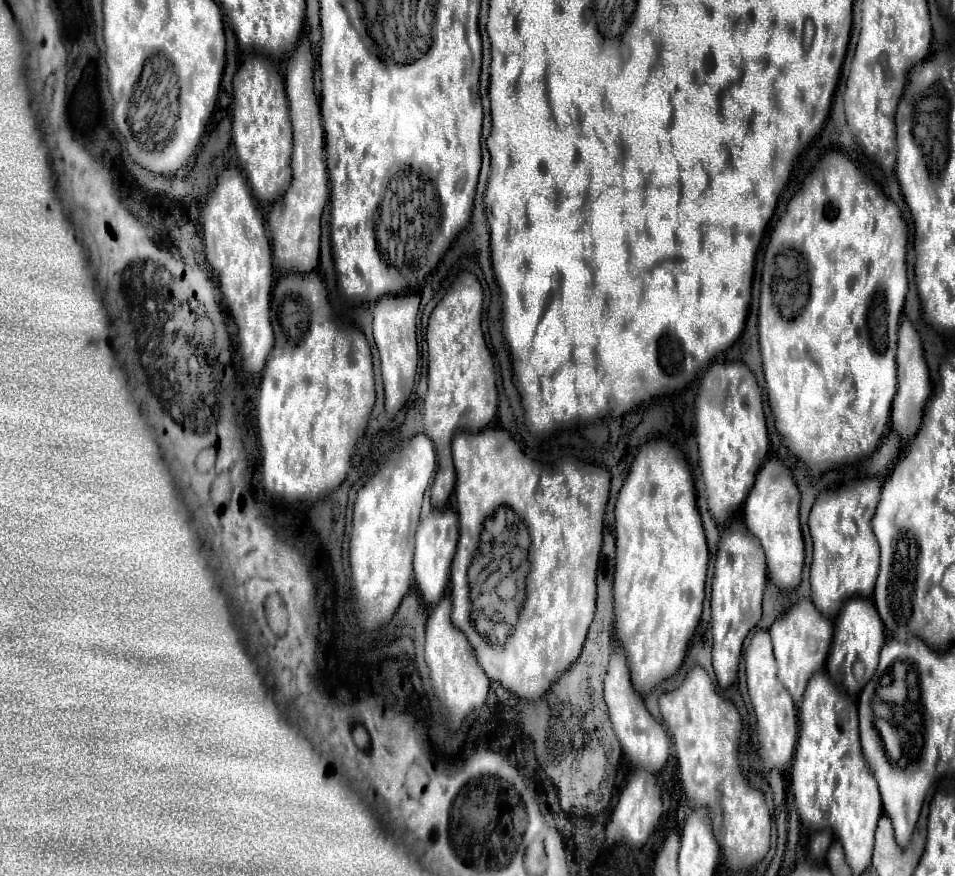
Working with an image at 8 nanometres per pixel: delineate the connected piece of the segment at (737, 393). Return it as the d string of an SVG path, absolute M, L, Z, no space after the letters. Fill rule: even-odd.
M742 362L712 364L700 386L696 400L698 420L698 456L706 484L708 510L718 526L724 526L742 510L750 494L756 472L768 456L768 432L762 408L762 394L754 374Z

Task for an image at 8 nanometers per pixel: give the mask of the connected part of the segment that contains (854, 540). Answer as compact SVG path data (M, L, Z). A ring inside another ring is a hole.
M864 478L846 484L838 490L826 490L818 496L810 512L810 532L814 542L814 558L810 568L812 602L826 618L836 618L842 602L850 596L872 598L876 584L880 552L876 536L872 534L872 514L880 500L882 482L878 478Z

